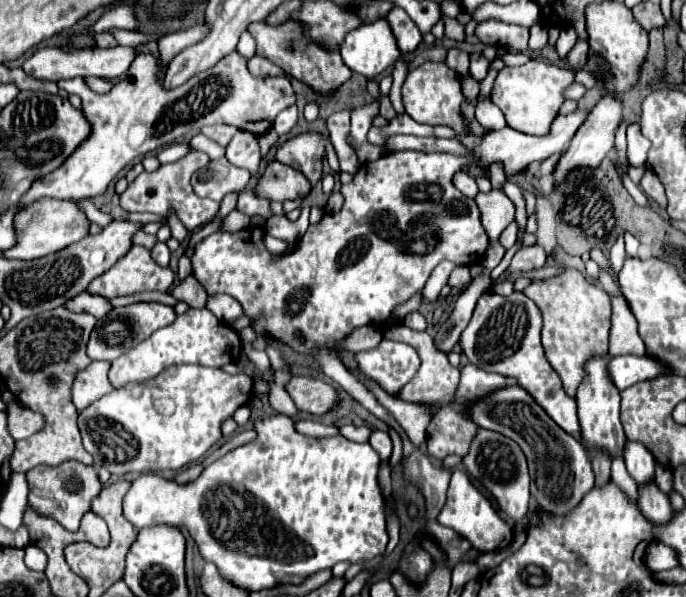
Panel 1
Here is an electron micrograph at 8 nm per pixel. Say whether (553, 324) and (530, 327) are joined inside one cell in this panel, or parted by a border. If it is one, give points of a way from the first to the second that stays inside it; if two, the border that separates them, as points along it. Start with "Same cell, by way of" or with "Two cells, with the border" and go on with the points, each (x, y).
Two cells, with the border (522, 292), (531, 301), (534, 301), (541, 311), (543, 317), (541, 342), (544, 346), (547, 360), (554, 368), (554, 371), (558, 373), (560, 379)

